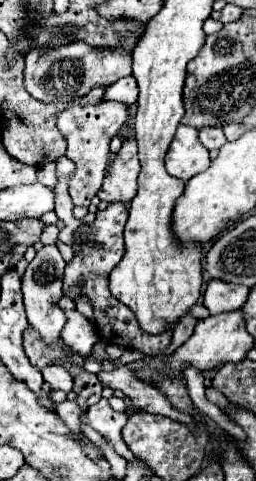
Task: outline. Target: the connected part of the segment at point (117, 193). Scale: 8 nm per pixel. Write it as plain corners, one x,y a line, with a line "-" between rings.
129,134
119,152
109,154
107,176
103,178
103,186
97,192
101,200
133,200
137,194
137,174
139,174
139,158
137,158
137,140
135,134

